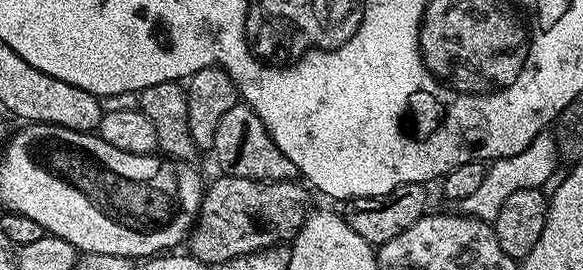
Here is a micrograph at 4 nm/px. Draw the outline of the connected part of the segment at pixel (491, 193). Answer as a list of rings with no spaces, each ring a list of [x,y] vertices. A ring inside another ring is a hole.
[[[548,131],[539,133],[534,139],[534,143],[530,143],[530,147],[526,147],[526,151],[518,151],[518,155],[510,155],[491,162],[486,171],[486,179],[482,179],[482,183],[467,199],[458,202],[459,212],[489,223],[495,222],[498,211],[502,211],[506,199],[510,199],[510,195],[514,195],[514,191],[547,186],[547,181],[556,173],[556,165],[560,164],[560,152],[556,146],[555,136]]]

